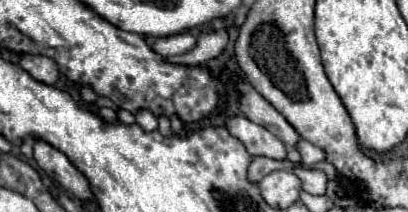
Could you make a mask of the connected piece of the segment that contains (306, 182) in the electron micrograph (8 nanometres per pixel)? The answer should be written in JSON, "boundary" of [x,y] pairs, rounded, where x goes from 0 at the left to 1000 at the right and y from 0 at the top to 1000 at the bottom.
{"boundary":[[[721,792],[716,802],[740,849],[740,896],[765,925],[789,925],[799,906],[799,821],[760,792]]]}

